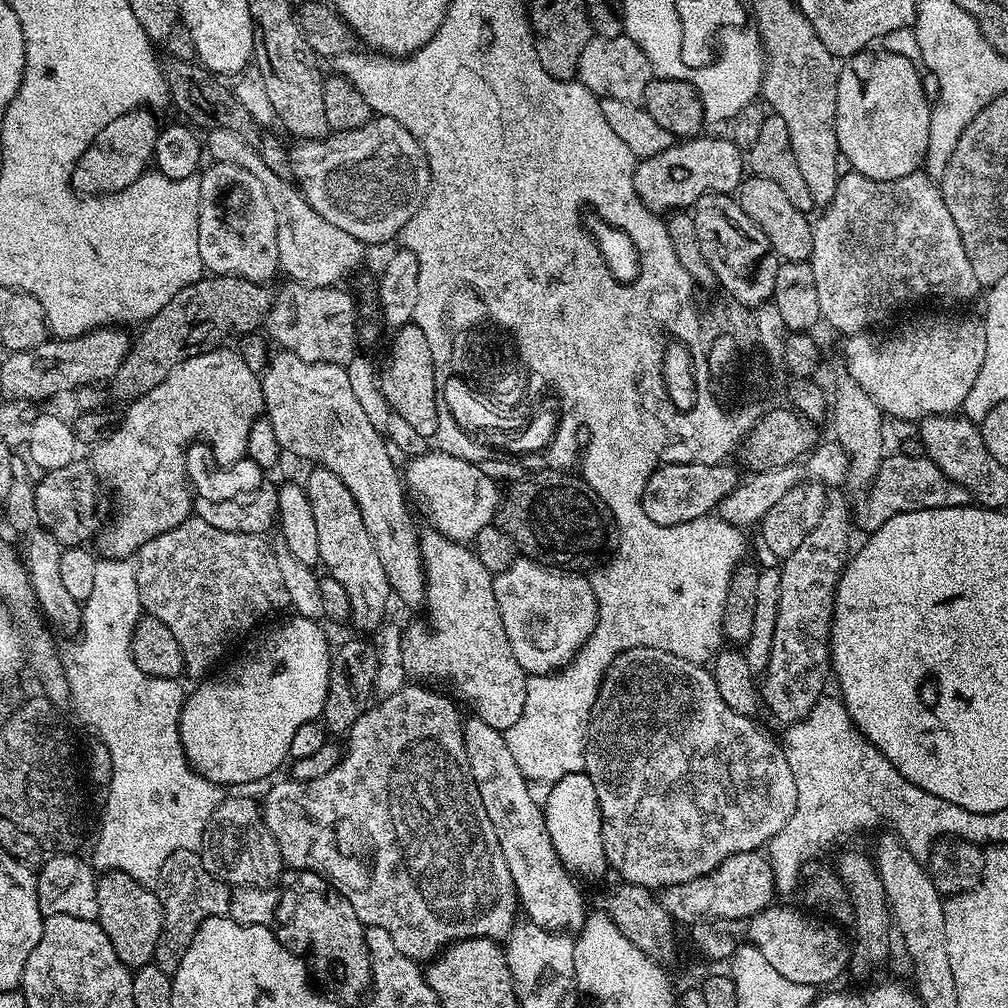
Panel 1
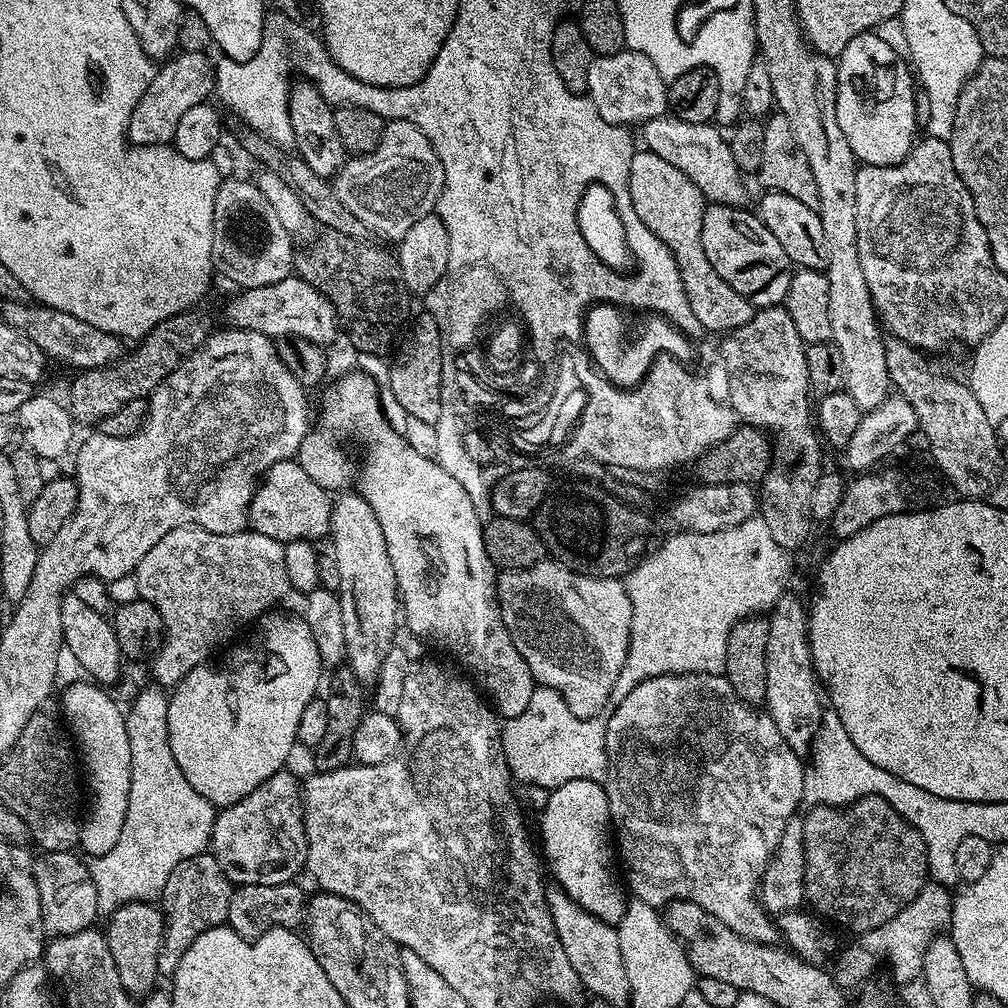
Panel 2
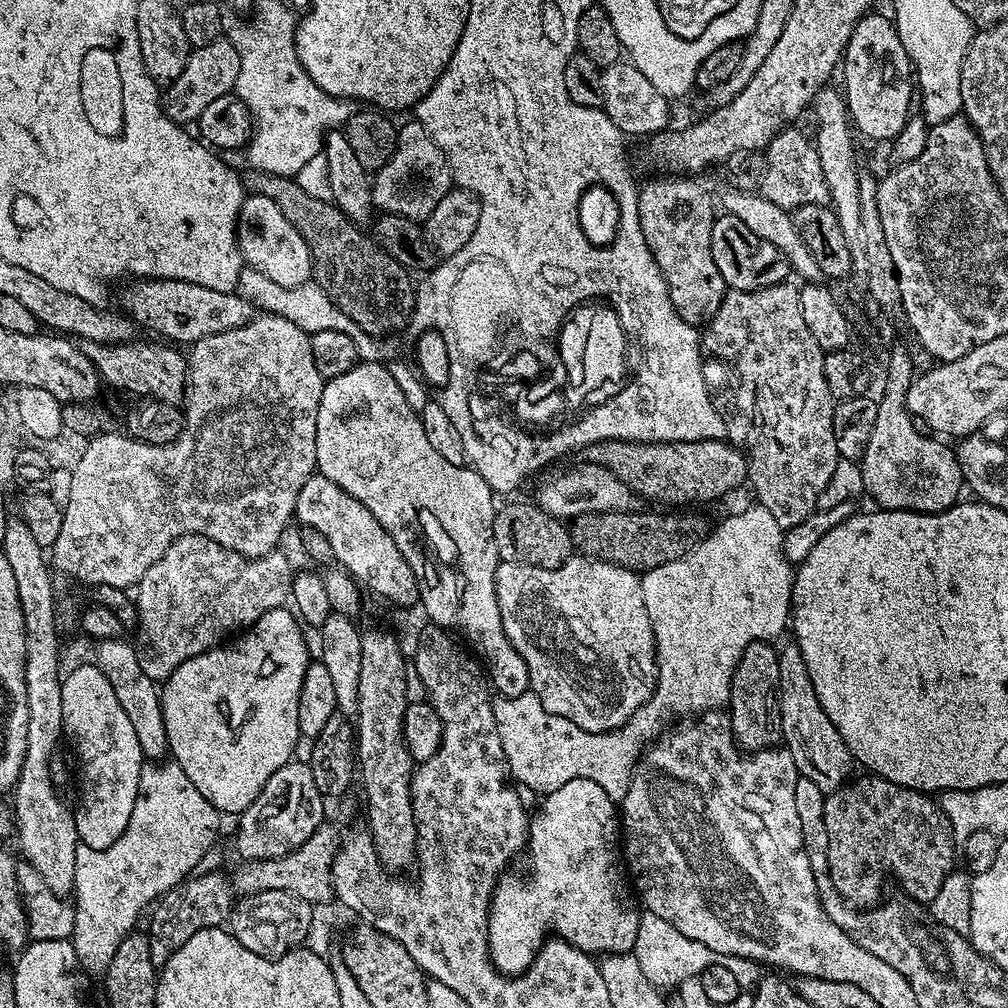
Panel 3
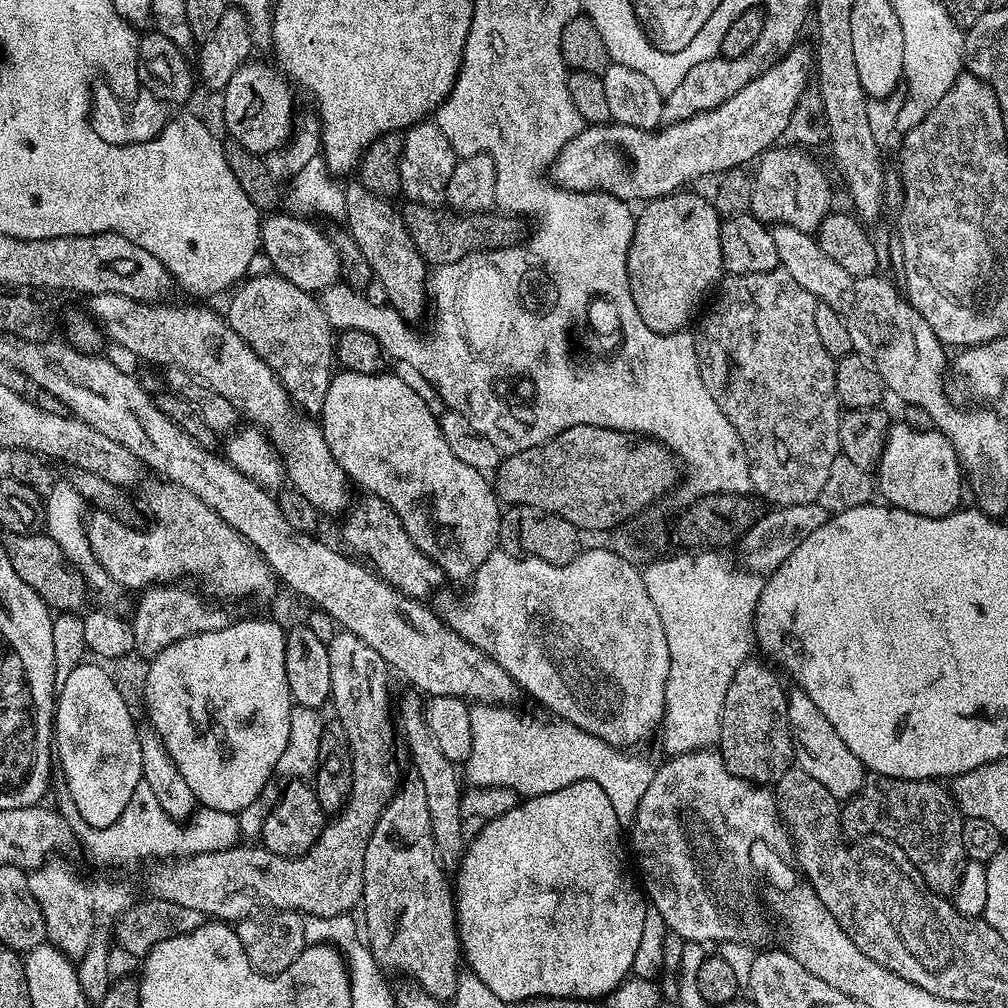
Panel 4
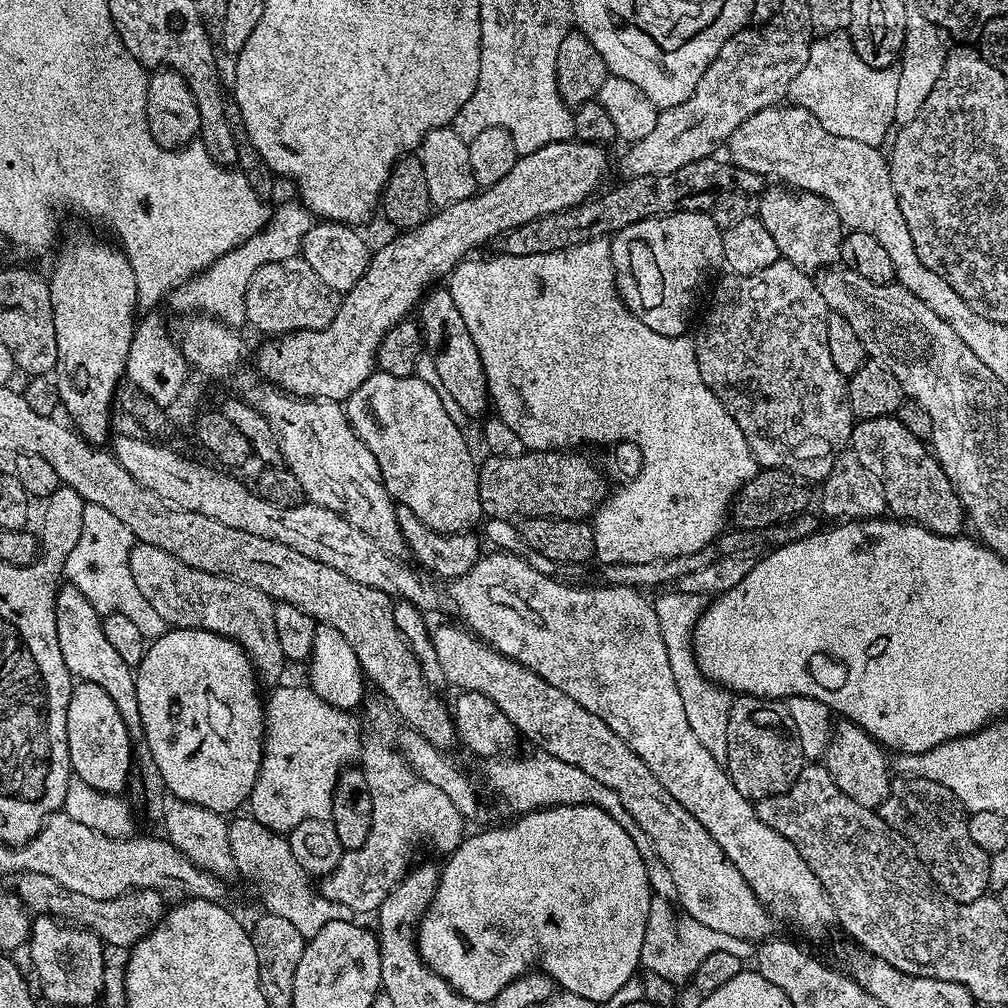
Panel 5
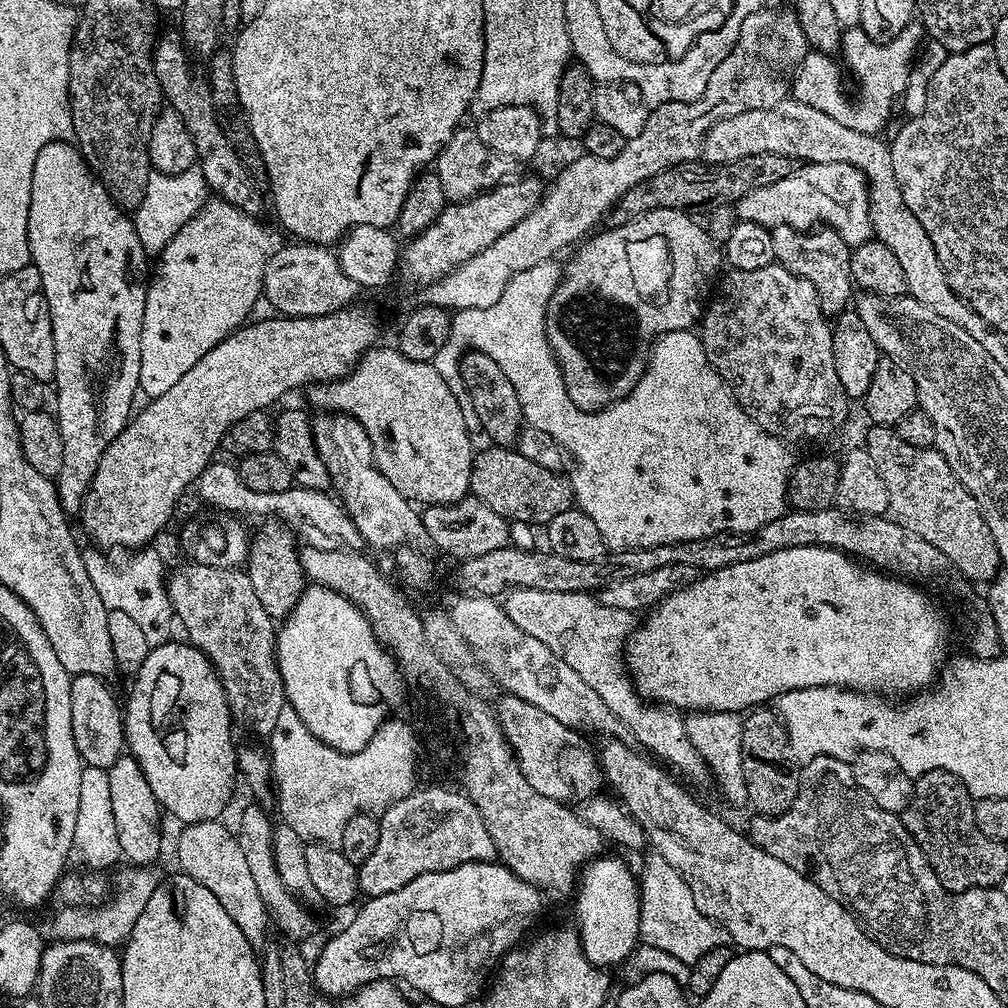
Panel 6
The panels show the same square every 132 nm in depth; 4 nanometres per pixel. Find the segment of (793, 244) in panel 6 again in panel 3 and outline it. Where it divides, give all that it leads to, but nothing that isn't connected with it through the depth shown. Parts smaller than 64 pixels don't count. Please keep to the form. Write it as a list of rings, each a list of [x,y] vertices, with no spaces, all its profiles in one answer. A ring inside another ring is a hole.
[[[799,127],[783,128],[768,144],[766,155],[766,178],[762,178],[759,195],[770,202],[789,210],[801,208],[804,204],[829,203],[826,174],[822,174],[822,162],[818,160],[818,150],[811,139],[799,132]]]

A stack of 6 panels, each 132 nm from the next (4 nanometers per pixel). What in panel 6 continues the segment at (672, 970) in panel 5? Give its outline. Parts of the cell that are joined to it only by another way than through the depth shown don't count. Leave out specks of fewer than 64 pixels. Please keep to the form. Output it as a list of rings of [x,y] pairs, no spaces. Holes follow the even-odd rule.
[[[649,854],[644,860],[644,869],[638,872],[640,886],[640,940],[650,947],[681,960],[684,966],[691,966],[695,960],[702,958],[715,948],[723,948],[729,943],[728,931],[715,924],[702,910],[698,910],[694,902],[694,894],[690,894],[690,886],[666,862],[666,858]]]

